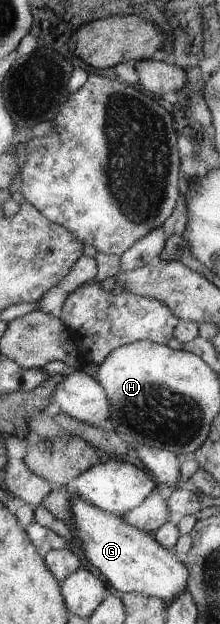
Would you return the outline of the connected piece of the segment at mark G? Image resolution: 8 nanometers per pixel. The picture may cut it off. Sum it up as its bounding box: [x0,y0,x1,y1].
[71,493,188,603]

